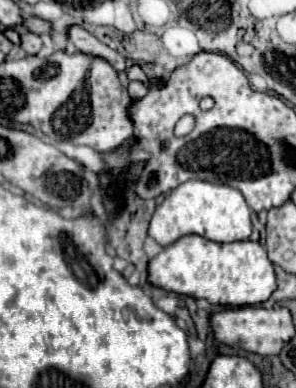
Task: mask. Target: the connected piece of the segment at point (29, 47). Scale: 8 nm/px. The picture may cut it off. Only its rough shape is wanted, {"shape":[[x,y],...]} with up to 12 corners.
{"shape":[[23,33],[21,43],[29,55],[37,55],[43,41],[35,33]]}

